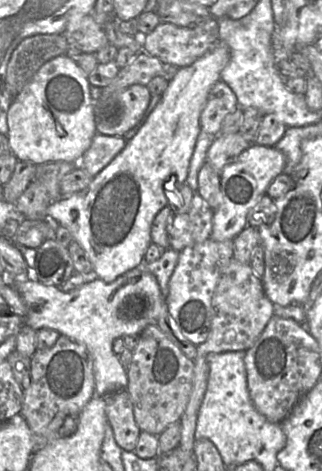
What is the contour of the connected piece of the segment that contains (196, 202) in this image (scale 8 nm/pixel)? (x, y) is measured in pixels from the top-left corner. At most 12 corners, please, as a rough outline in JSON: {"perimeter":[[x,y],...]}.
{"perimeter":[[195,191],[167,225],[180,252],[211,237],[214,209]]}

